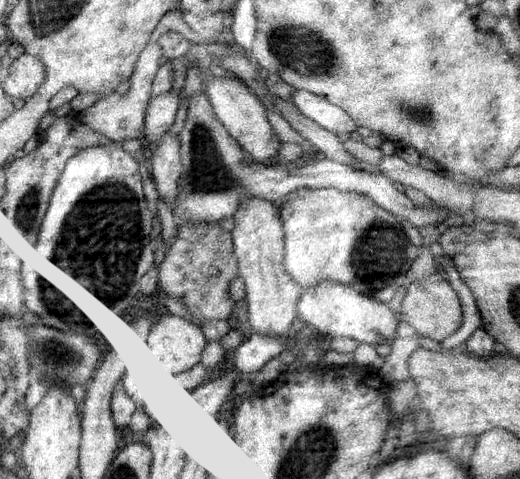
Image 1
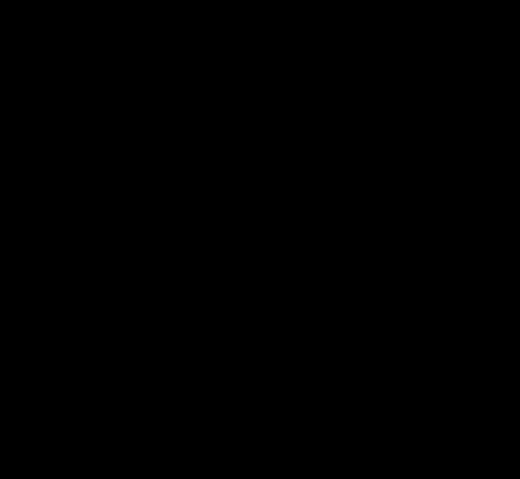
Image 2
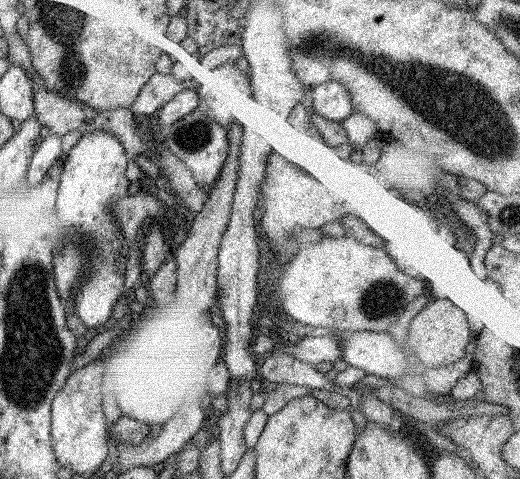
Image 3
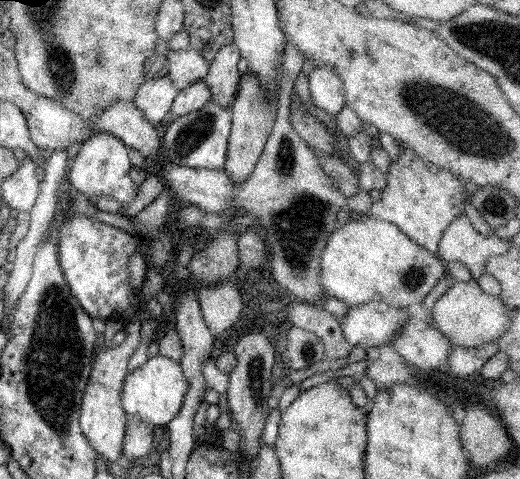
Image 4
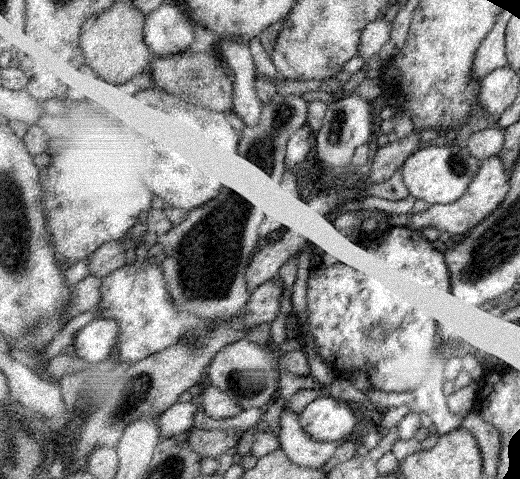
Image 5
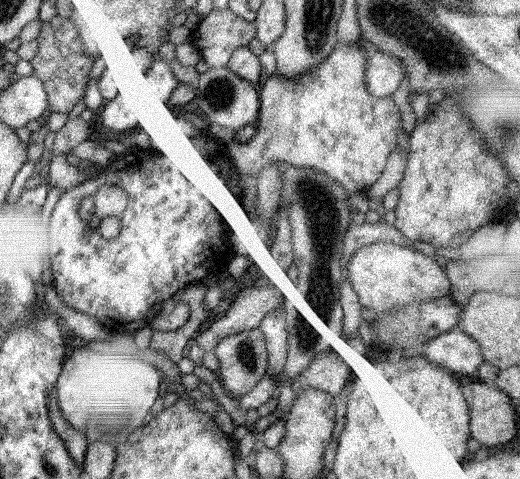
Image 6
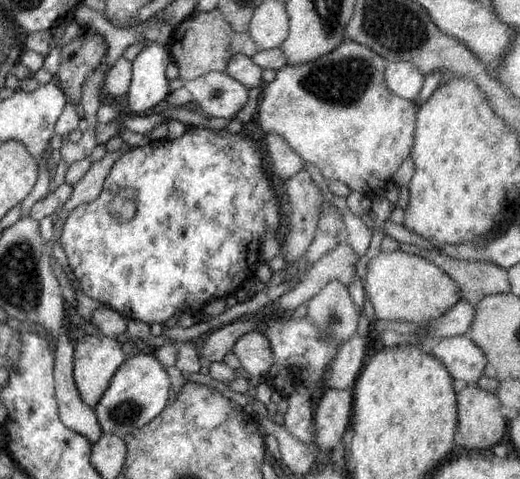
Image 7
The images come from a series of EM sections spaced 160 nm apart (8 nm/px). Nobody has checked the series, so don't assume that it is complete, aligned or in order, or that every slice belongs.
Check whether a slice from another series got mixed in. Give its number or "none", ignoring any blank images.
none

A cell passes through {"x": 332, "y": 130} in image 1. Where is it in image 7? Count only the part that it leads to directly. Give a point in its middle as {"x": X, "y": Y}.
{"x": 400, "y": 79}

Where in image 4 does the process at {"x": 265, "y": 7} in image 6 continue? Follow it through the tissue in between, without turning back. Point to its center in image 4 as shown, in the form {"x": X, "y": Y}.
{"x": 223, "y": 77}

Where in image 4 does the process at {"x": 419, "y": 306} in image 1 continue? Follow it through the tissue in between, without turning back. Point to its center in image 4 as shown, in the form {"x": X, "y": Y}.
{"x": 468, "y": 318}

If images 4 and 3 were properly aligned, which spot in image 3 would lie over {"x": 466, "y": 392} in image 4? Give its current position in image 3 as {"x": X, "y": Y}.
{"x": 442, "y": 420}

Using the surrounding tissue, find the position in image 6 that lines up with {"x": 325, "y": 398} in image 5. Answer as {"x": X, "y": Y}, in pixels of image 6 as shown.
{"x": 123, "y": 144}

